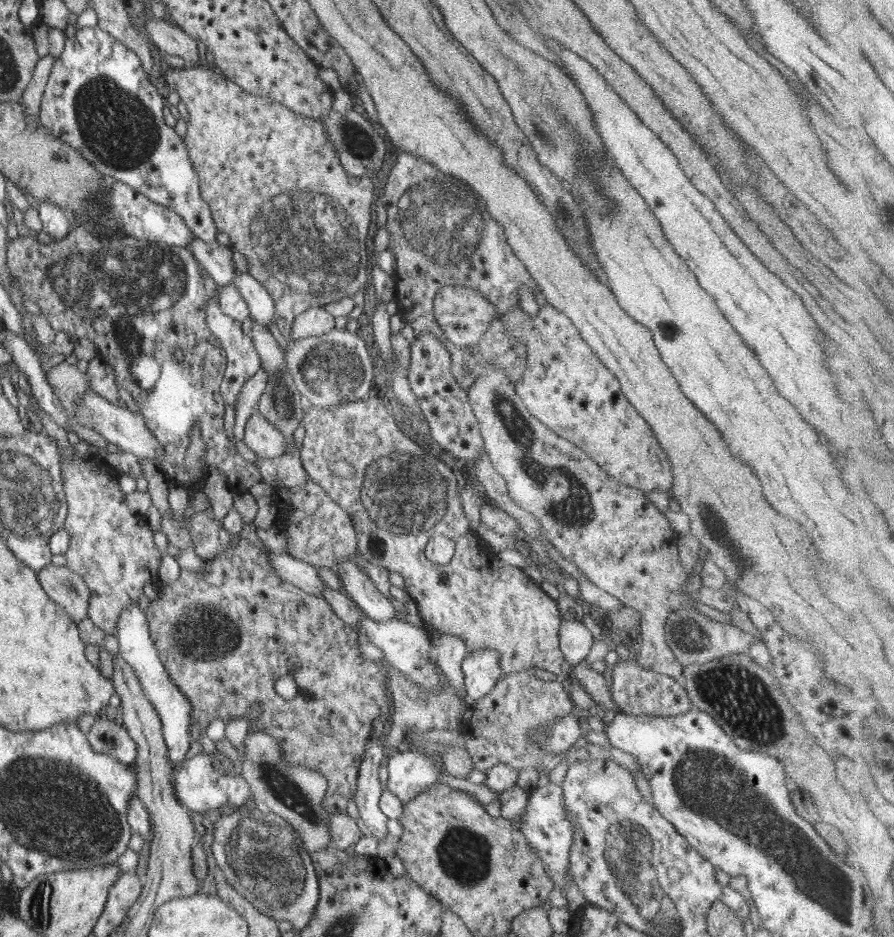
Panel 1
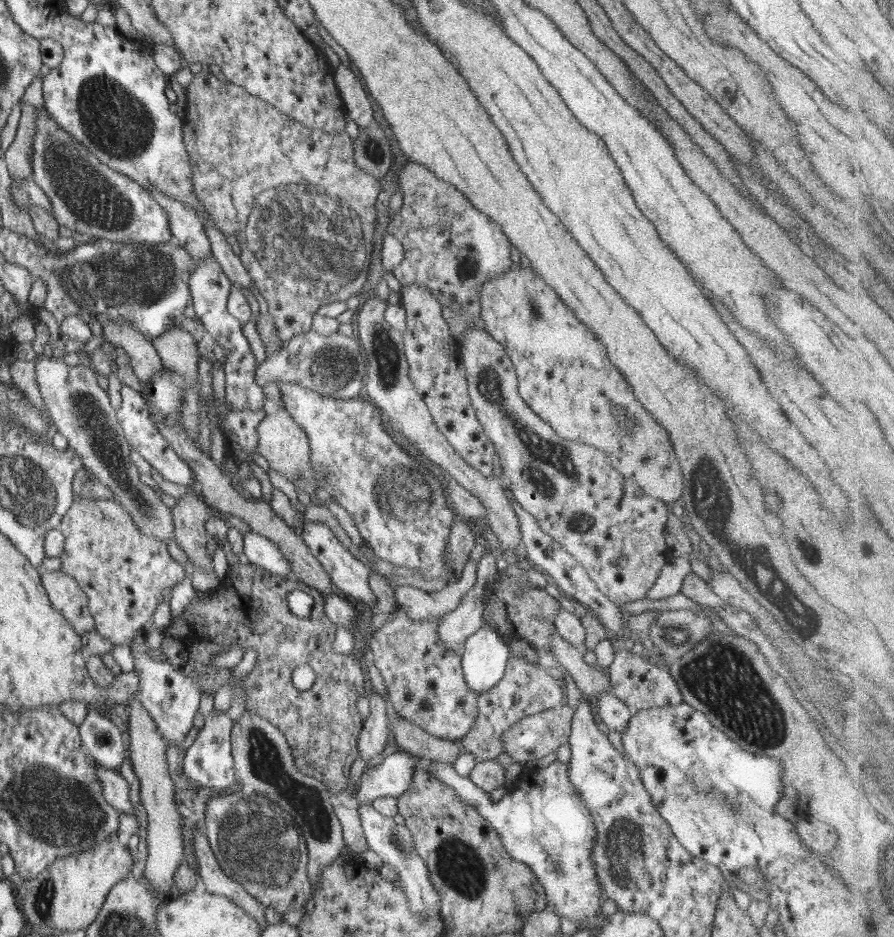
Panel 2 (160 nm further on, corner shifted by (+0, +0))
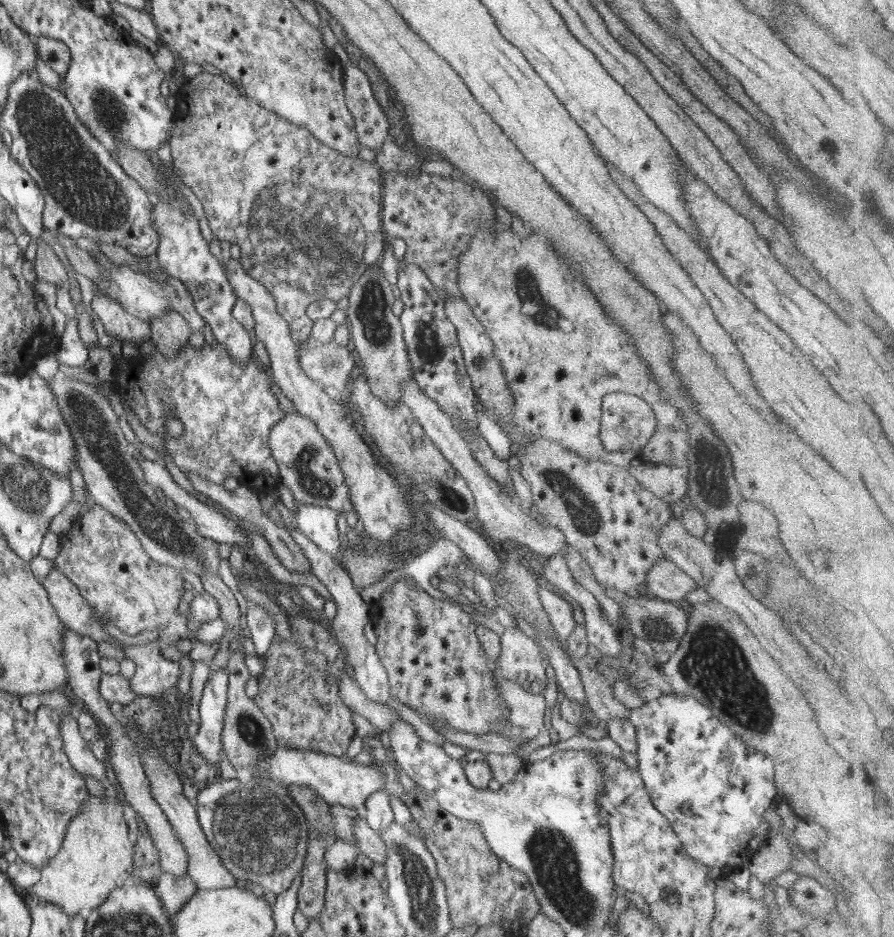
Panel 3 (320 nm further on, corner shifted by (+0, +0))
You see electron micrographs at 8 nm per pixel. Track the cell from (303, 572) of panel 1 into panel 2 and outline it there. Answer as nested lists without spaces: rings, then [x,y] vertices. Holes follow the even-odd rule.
[[[254,531],[242,533],[242,536],[243,552],[252,565],[259,565],[275,576],[293,577],[289,560],[271,540]]]

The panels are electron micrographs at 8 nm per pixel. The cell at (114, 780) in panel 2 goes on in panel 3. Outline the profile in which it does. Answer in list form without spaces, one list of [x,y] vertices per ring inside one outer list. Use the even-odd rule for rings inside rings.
[[[61,715],[61,737],[65,753],[71,765],[82,775],[97,778],[105,786],[112,787],[114,780],[106,762],[95,757],[79,731],[76,717]]]

